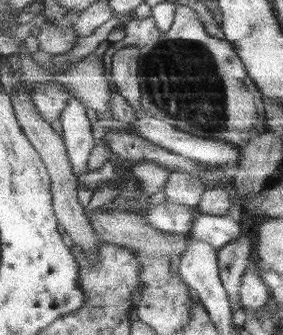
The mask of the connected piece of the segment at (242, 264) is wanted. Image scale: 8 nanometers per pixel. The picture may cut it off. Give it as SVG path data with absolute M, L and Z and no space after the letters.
M242 234L234 243L219 248L219 271L224 288L229 293L233 313L243 309L242 276L250 268L250 239Z

